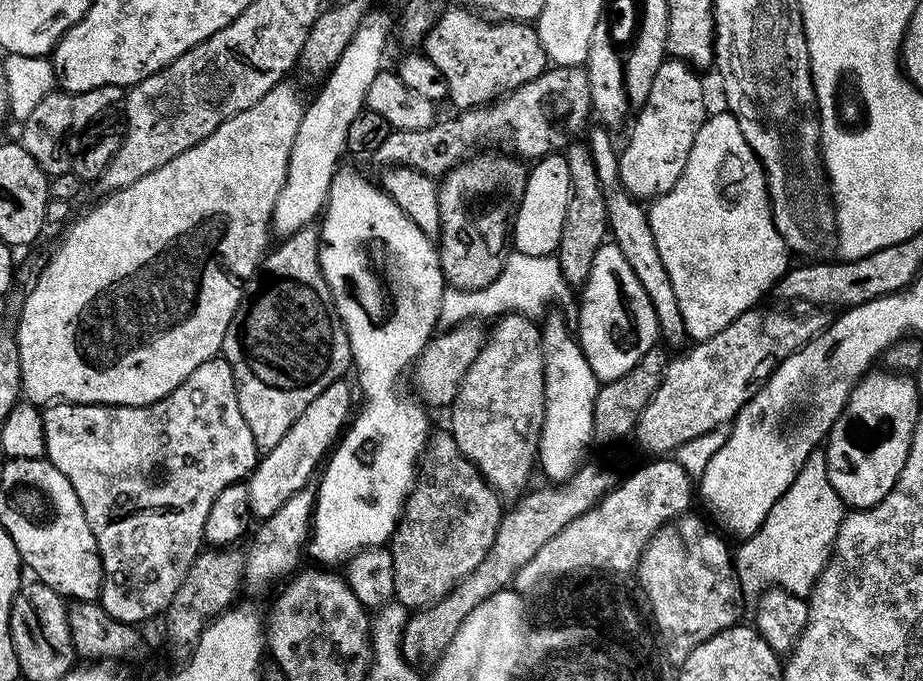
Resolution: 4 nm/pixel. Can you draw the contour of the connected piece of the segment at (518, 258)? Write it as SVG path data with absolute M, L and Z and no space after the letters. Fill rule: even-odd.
M512 250L503 257L498 278L478 290L445 287L440 303L439 327L447 330L469 322L484 322L487 316L499 318L506 312L521 312L531 320L539 321L549 311L548 300L568 300L573 289L560 273L555 255L535 256Z

